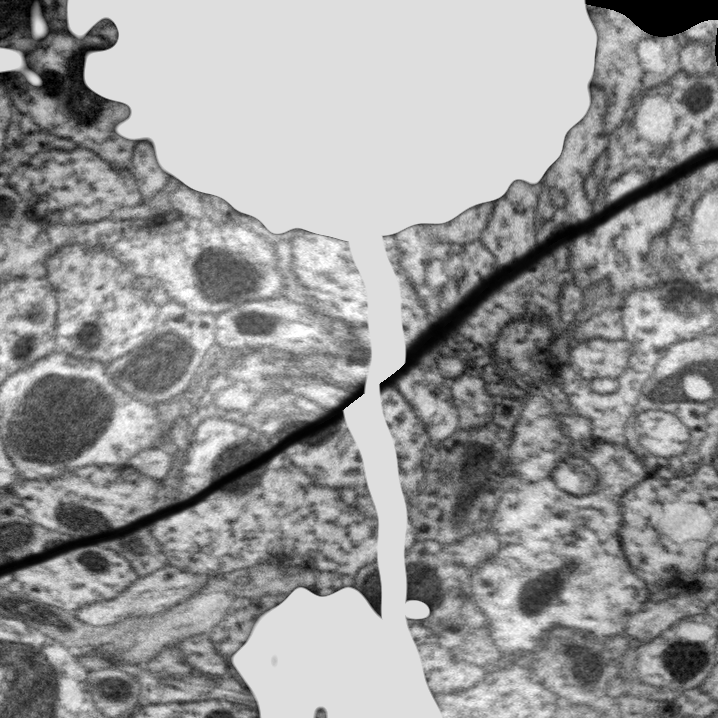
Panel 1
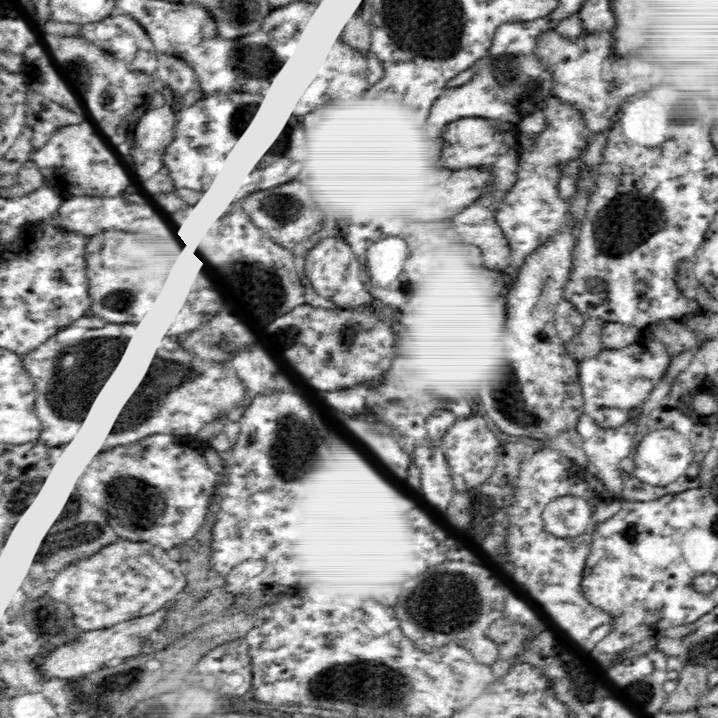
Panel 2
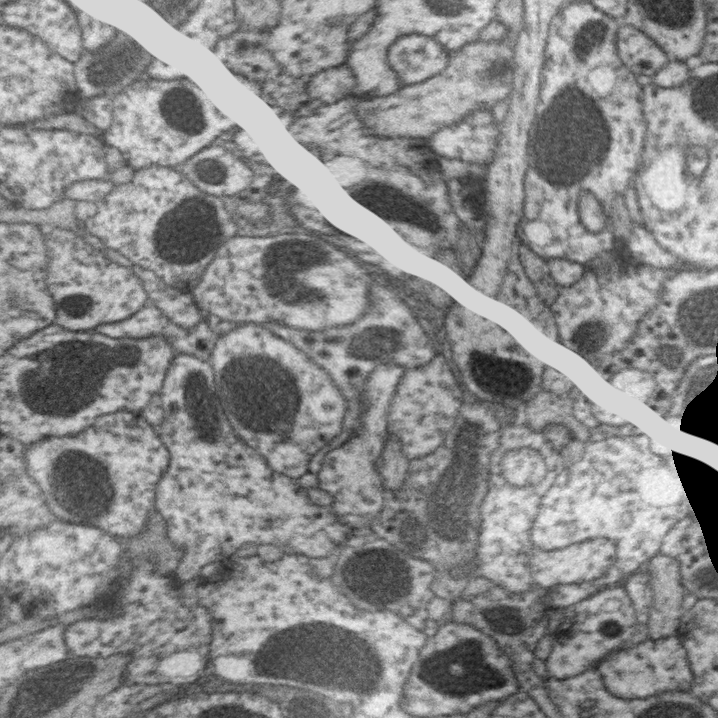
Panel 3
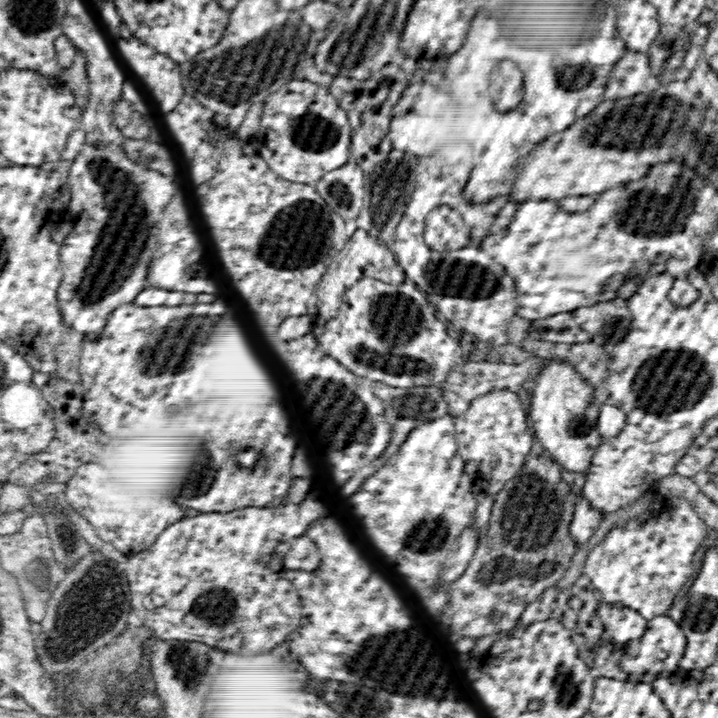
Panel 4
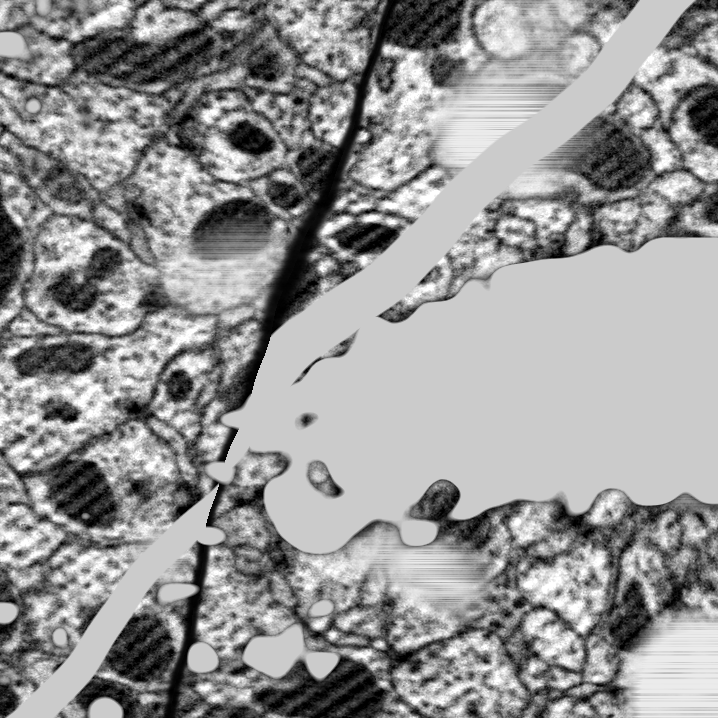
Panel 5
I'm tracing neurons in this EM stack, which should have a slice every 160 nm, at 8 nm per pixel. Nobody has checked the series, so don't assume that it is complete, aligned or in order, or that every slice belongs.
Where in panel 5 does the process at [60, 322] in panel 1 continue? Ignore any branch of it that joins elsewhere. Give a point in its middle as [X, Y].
[86, 280]

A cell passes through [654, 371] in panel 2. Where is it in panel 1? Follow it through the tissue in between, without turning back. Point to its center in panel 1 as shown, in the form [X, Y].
[599, 358]

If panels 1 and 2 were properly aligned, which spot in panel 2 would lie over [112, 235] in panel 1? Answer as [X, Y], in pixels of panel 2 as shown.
[131, 211]

